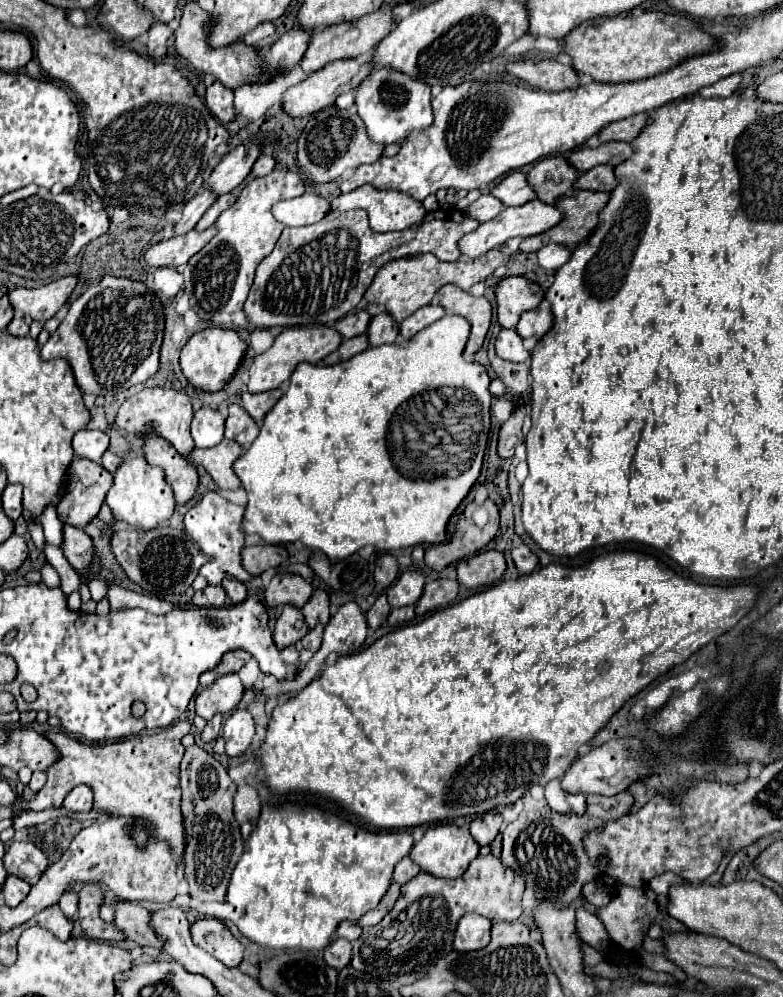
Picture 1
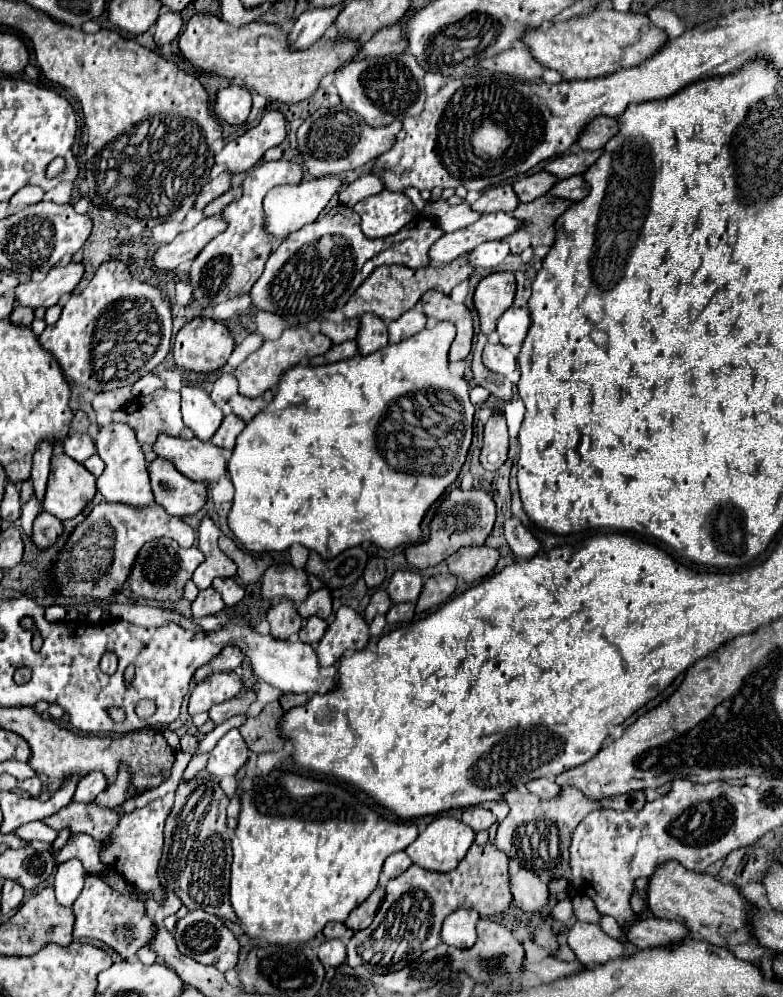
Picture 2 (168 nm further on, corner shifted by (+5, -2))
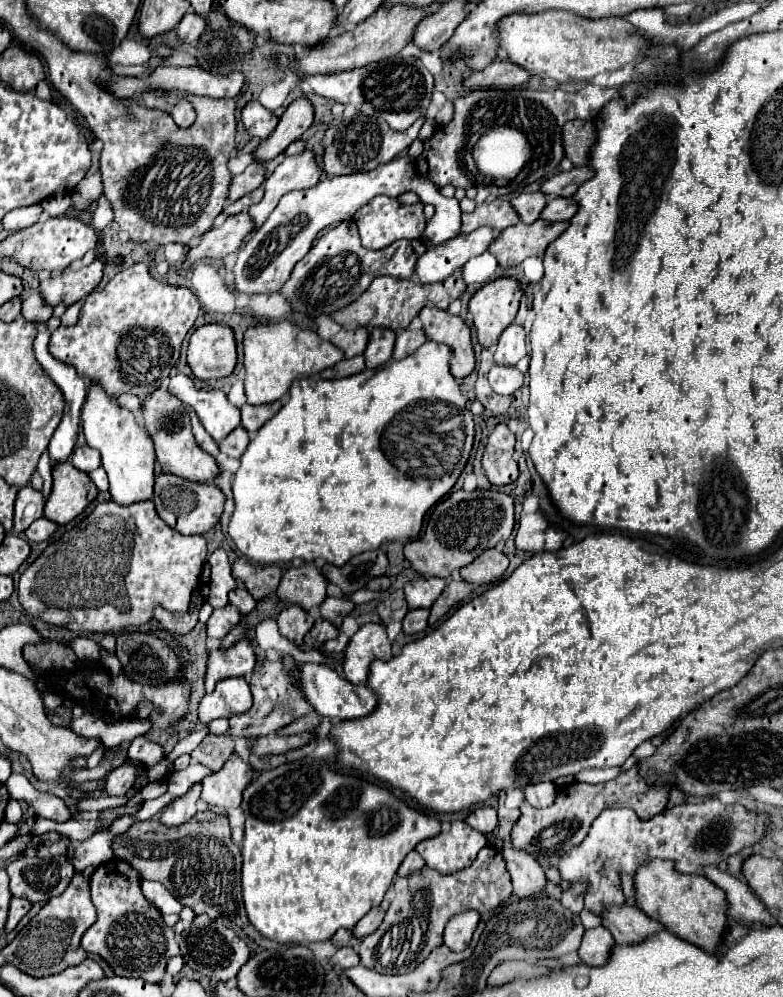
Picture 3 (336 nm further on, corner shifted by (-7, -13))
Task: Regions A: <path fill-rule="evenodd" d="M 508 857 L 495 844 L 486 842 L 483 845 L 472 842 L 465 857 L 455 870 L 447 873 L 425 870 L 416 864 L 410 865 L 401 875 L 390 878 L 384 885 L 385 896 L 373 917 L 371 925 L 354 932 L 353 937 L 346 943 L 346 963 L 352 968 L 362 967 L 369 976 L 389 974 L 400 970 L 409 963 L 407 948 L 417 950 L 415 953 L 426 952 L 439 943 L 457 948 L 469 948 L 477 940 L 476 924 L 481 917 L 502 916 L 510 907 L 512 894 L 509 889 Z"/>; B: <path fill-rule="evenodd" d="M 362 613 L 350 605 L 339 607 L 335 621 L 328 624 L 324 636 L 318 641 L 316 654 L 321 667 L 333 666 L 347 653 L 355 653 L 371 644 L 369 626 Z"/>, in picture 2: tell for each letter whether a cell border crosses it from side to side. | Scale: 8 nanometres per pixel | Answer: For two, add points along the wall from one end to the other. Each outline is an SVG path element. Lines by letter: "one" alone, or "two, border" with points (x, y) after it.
A: two, border (480, 915), (473, 908), (453, 910), (441, 922), (439, 936), (442, 942)
B: one

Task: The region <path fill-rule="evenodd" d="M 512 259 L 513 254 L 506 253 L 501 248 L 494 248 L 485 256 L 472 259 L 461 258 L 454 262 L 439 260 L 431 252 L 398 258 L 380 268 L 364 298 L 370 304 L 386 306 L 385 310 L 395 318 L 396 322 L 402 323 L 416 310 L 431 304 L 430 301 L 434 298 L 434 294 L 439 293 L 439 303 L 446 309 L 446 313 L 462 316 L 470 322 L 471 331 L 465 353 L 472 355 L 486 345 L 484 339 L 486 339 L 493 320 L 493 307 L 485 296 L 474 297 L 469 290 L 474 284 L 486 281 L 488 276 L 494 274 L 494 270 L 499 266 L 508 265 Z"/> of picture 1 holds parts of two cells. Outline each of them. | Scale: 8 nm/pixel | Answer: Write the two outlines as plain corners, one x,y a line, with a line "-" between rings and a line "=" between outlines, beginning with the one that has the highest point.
494,248
485,256
472,259
461,258
454,262
439,260
431,252
398,258
380,268
364,298
370,304
386,306
385,310
395,318
396,322
402,323
416,310
431,304
434,294
438,293
445,284
455,284
462,290
469,291
474,284
486,281
488,276
494,274
494,270
499,266
508,265
512,259
513,254
506,253
501,248
=
445,284
440,290
438,290
440,305
446,309
446,313
451,315
462,316
466,318
471,325
470,337
468,338
468,343
466,344
465,353
472,355
478,350
482,349
486,345
484,342
488,334
488,329
490,328
492,319
492,304
485,298
485,296
474,297
469,291
462,290
459,286
455,284

